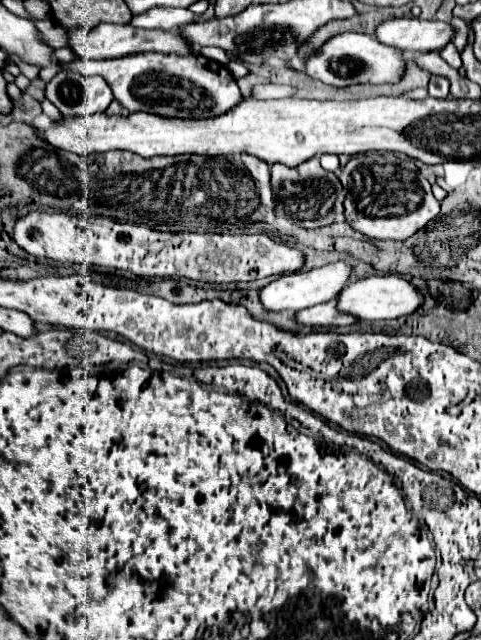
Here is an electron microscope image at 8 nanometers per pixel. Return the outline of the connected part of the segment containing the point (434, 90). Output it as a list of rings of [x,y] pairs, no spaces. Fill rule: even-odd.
[[[432,76],[430,86],[428,86],[428,94],[434,98],[448,98],[448,94],[450,94],[448,88],[450,88],[450,84],[442,76]]]

